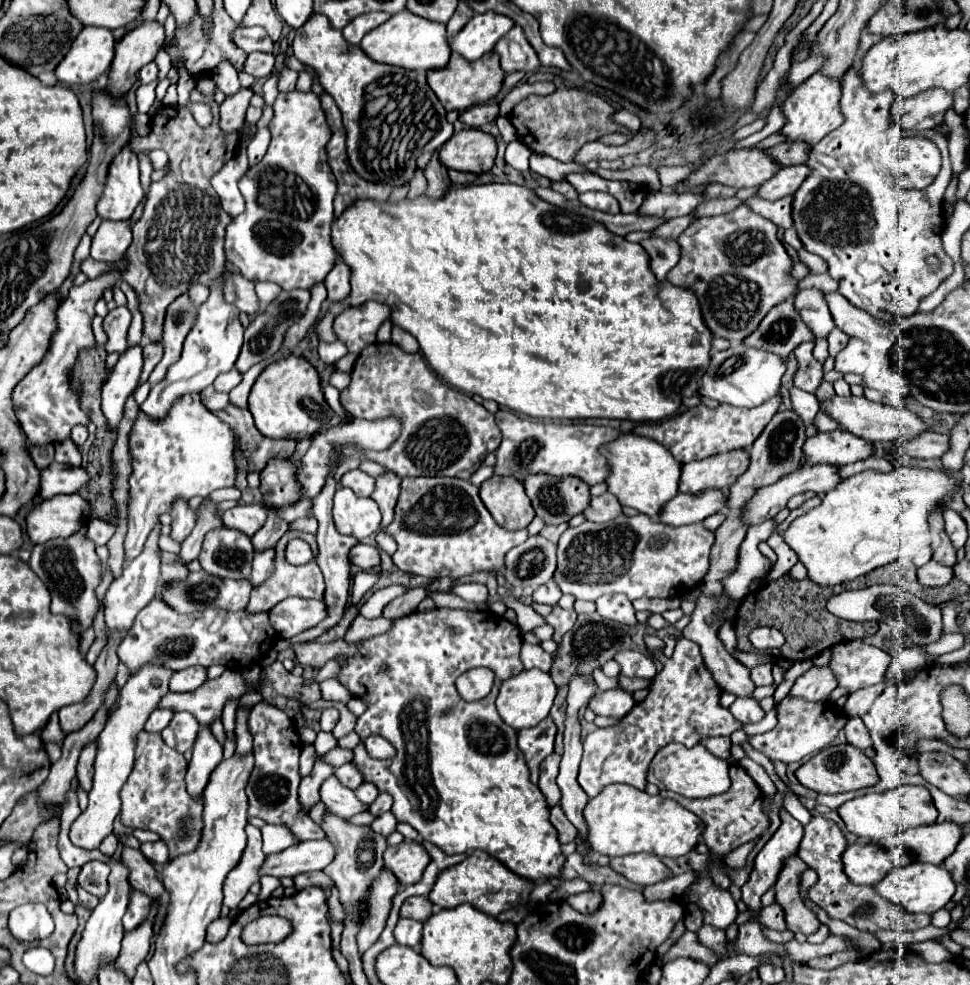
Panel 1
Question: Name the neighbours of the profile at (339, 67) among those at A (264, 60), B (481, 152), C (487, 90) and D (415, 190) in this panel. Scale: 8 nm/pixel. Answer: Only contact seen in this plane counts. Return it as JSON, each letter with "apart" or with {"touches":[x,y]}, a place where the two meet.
{"A":"apart","B":{"touches":[447,140]},"C":{"touches":[434,93]},"D":{"touches":[413,177]}}

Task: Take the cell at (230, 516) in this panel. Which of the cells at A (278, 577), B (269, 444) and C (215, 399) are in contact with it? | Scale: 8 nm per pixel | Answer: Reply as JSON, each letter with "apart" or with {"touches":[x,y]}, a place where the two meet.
{"A":"apart","B":"apart","C":"apart"}

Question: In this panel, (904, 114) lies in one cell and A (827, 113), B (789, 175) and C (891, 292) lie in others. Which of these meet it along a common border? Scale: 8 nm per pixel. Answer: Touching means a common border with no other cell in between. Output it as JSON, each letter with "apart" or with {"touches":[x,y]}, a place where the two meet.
{"A":"apart","B":"apart","C":{"touches":[895,122]}}

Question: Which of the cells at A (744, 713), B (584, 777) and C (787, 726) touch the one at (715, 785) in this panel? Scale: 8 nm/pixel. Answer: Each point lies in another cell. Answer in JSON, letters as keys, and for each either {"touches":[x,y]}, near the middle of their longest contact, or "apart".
{"A":"apart","B":{"touches":[662,747]},"C":"apart"}

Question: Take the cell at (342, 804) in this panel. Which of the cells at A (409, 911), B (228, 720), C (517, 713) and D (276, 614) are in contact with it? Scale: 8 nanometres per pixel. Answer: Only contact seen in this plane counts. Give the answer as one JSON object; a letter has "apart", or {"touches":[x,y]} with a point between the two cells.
{"A":"apart","B":"apart","C":"apart","D":"apart"}

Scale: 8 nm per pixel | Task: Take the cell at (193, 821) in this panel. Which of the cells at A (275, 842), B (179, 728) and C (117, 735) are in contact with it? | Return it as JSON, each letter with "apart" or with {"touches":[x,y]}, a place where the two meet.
{"A":"apart","B":{"touches":[169,746]},"C":{"touches":[131,771]}}

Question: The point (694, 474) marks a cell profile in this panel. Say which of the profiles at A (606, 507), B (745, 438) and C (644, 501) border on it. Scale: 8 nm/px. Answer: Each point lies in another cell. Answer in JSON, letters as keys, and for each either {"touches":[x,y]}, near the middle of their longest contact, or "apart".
{"A":"apart","B":{"touches":[716,454]},"C":{"touches":[679,477]}}

